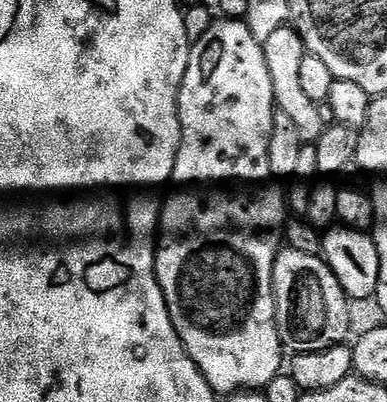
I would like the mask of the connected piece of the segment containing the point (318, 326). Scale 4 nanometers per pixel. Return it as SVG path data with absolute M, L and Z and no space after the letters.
M281 248L276 257L274 279L274 295L276 296L276 322L280 344L289 354L318 353L333 349L335 345L343 345L349 339L348 328L352 325L352 313L348 310L350 299L338 279L329 271L327 264L320 257L302 255L302 251Z

